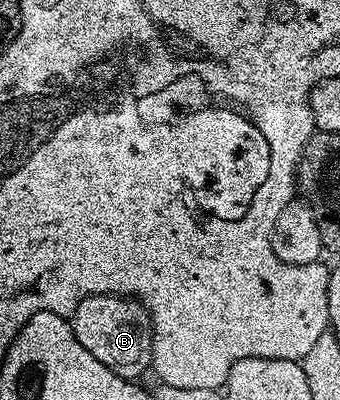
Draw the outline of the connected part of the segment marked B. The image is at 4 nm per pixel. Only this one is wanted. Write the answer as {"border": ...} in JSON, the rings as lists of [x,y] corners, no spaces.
{"border":[[[90,295],[77,305],[73,326],[77,341],[122,379],[138,380],[151,367],[151,315],[138,299],[125,295]]]}

